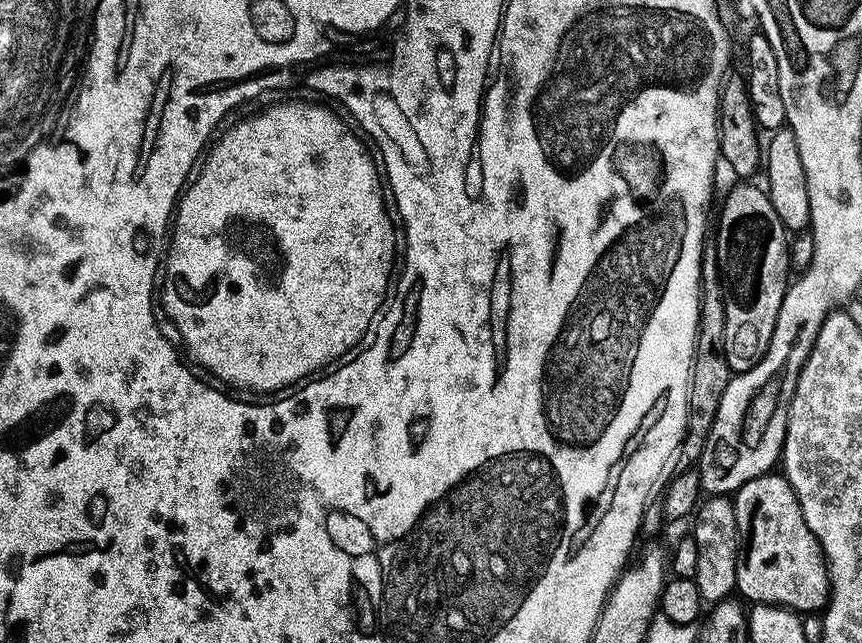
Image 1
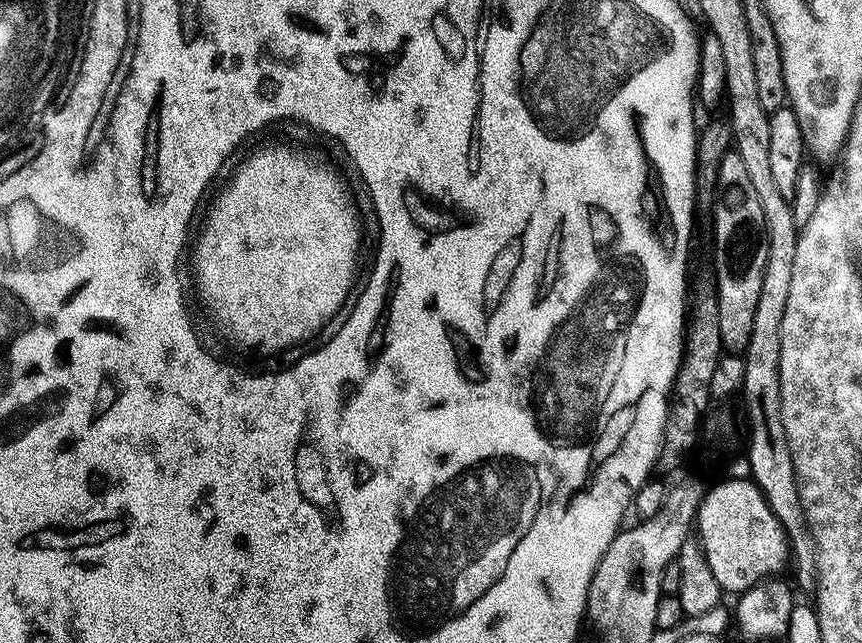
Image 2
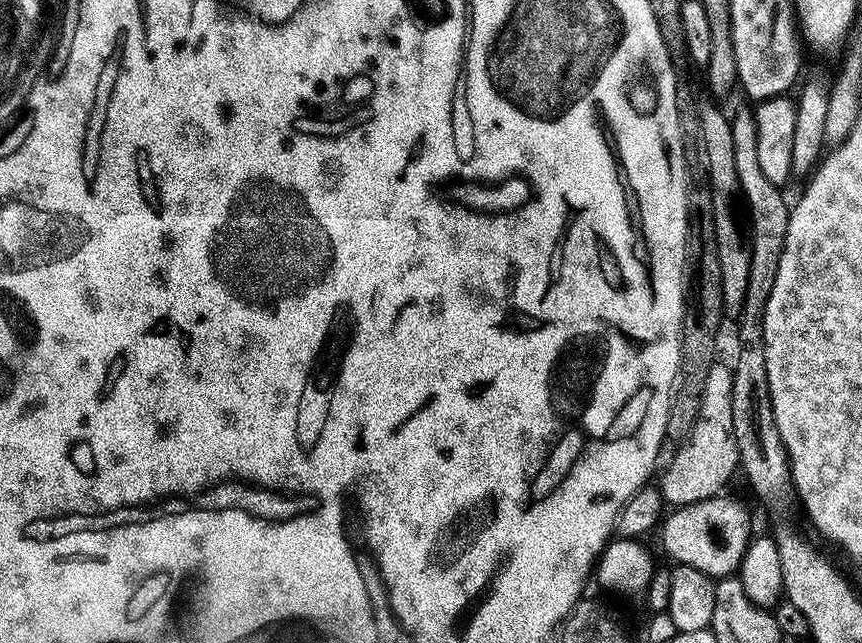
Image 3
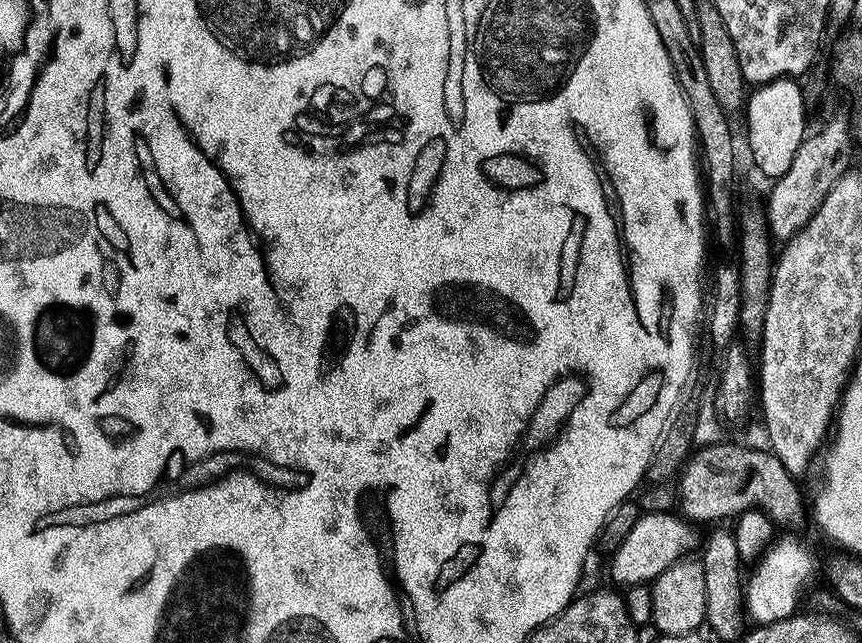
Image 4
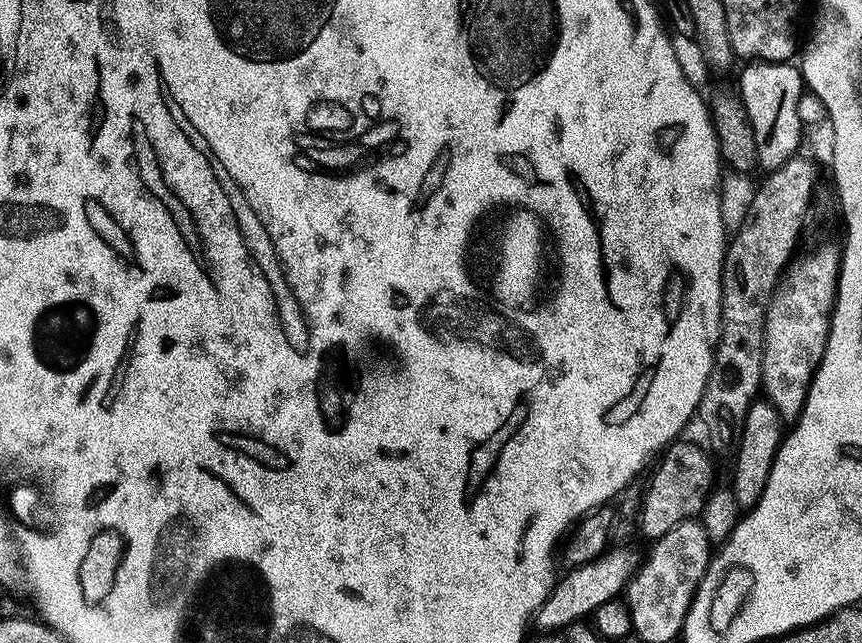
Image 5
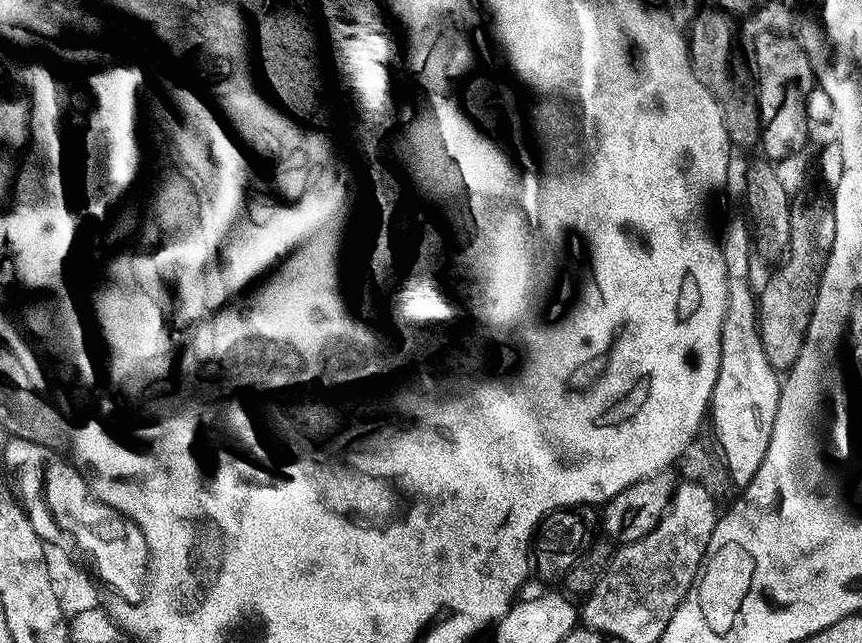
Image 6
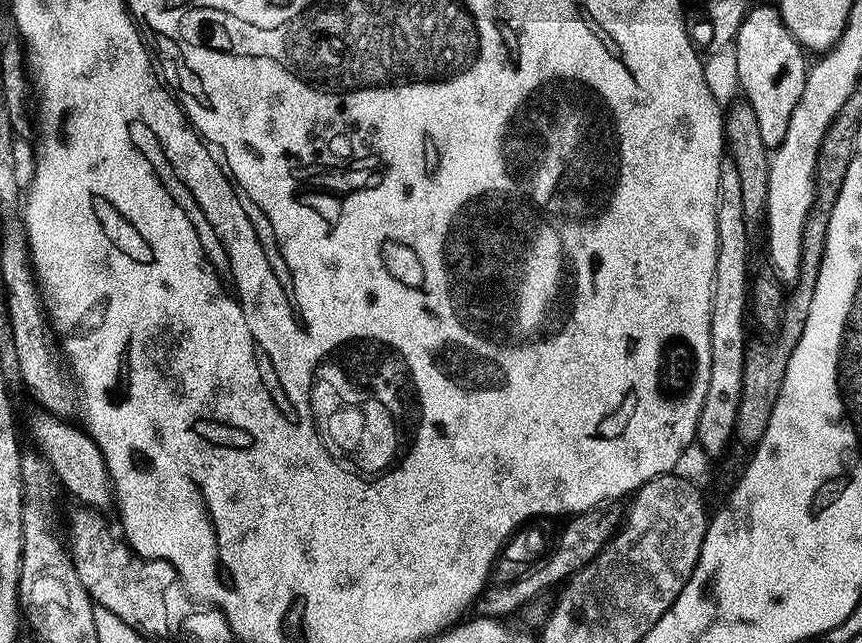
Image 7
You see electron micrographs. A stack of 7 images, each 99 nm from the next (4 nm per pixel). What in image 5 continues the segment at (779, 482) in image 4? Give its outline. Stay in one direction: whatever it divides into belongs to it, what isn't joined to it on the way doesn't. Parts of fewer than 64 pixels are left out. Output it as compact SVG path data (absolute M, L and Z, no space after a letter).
M681 438L663 449L659 457L660 465L657 466L656 473L650 476L645 500L640 507L639 535L648 536L647 539L653 541L670 531L675 524L701 515L704 503L714 488L712 479L716 476L716 468L707 454L709 453L700 445L691 444Z

